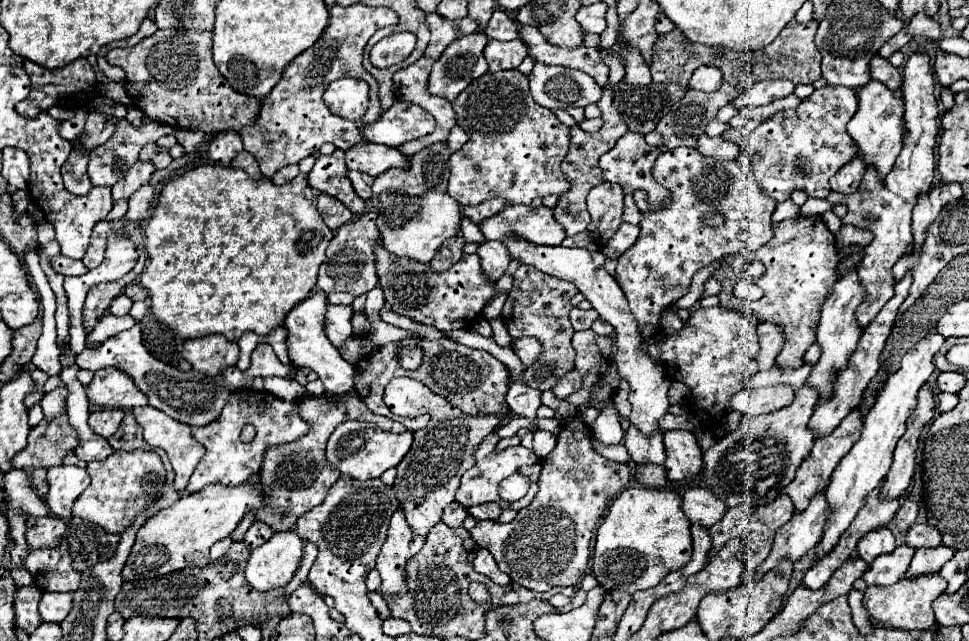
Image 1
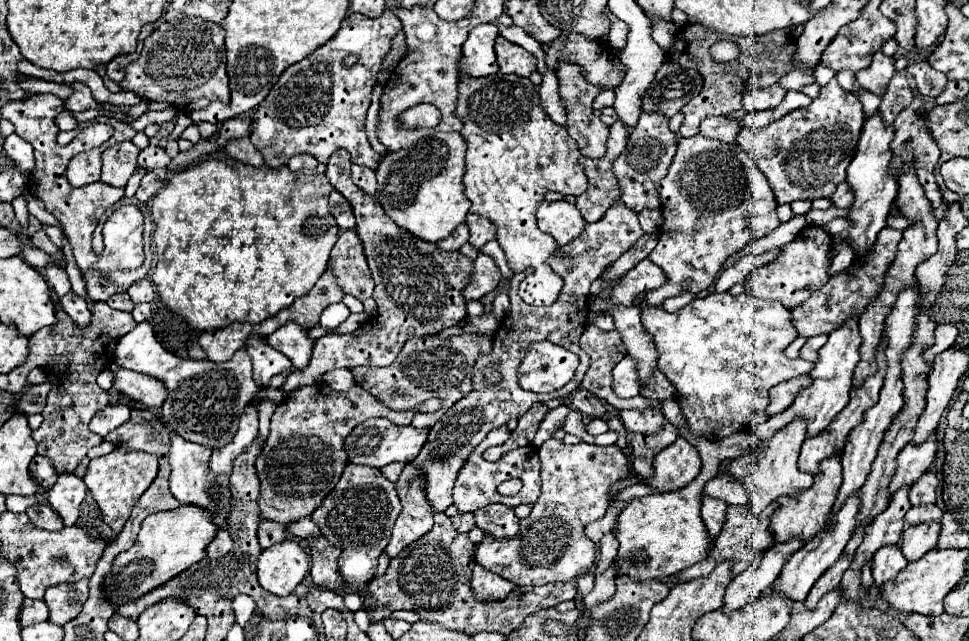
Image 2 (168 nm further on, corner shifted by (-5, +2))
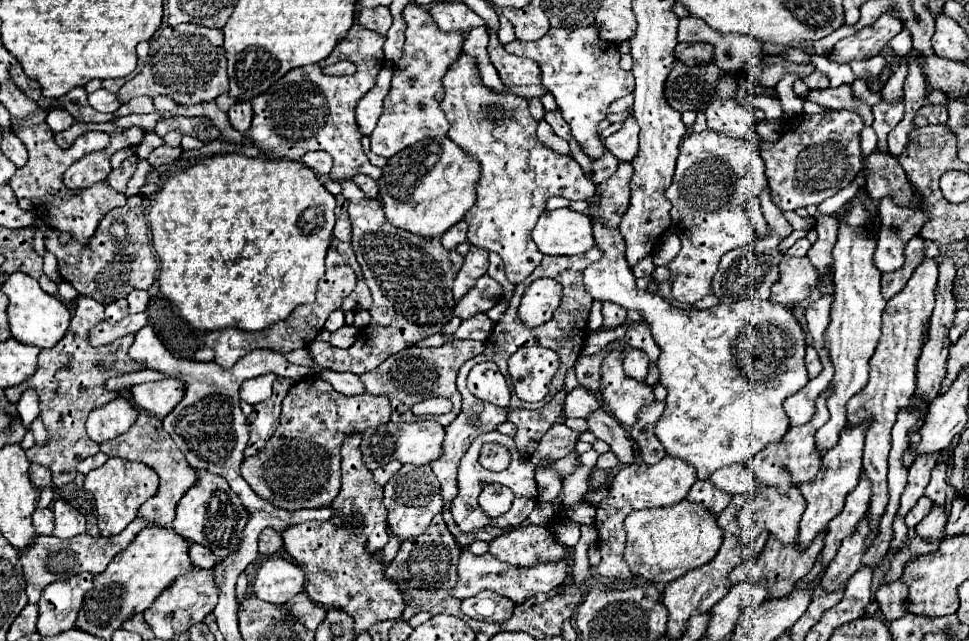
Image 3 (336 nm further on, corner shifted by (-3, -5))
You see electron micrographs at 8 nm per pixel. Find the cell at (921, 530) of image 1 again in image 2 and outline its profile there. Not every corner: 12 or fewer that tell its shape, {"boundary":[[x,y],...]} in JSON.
{"boundary":[[936,504],[912,506],[906,522],[924,524],[942,518]]}

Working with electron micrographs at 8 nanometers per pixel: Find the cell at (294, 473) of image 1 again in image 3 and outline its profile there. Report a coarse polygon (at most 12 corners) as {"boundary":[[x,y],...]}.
{"boundary":[[290,387],[266,447],[242,461],[286,511],[332,505],[340,449],[390,421],[388,399]]}

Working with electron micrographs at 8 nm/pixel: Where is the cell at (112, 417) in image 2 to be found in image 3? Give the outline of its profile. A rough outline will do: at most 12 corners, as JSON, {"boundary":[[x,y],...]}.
{"boundary":[[124,399],[96,407],[88,437],[104,443],[122,435],[138,411]]}

